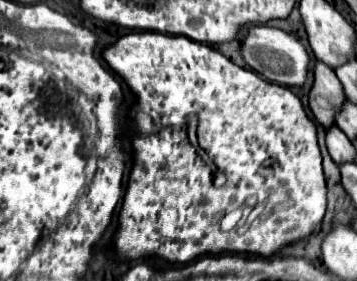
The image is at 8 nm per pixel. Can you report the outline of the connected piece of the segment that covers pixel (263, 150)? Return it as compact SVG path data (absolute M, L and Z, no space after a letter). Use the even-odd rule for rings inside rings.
M133 31L133 34L127 34L113 46L105 48L103 58L137 96L135 112L143 112L151 118L151 132L135 138L133 142L133 170L115 236L115 252L119 258L155 254L169 262L185 264L207 252L251 252L271 256L281 246L311 234L321 224L327 206L327 184L321 168L317 130L307 118L301 100L289 88L267 82L253 70L233 64L211 46L193 42L185 36ZM191 116L199 120L199 146L207 152L207 156L211 156L215 166L227 174L227 184L221 188L213 186L213 172L209 164L189 142L187 128ZM249 198L255 198L253 206L247 206ZM259 204L265 206L263 214L249 220L249 212ZM239 206L247 208L241 222L243 226L247 224L247 230L243 234L239 234L237 228L223 232L219 228L217 214L221 210L233 210Z

